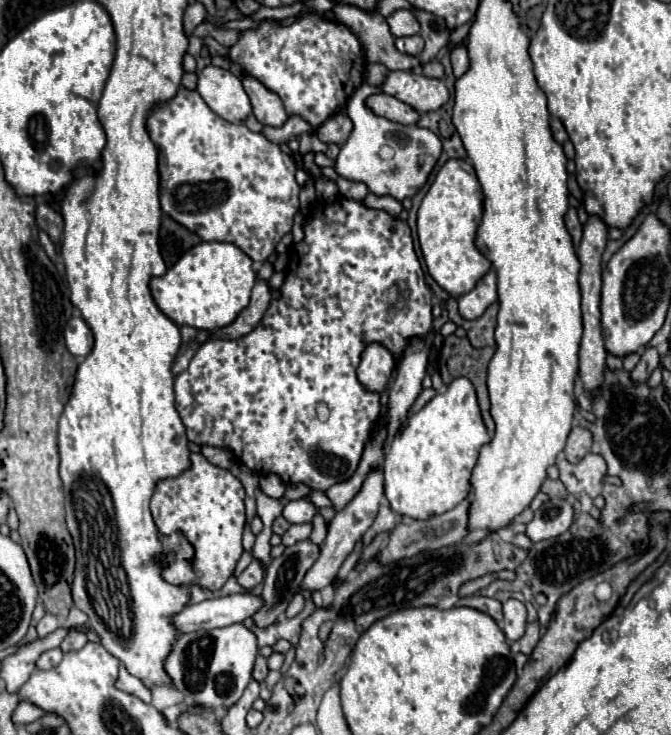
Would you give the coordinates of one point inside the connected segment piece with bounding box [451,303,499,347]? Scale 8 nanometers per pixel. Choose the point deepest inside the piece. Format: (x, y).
(480, 331)

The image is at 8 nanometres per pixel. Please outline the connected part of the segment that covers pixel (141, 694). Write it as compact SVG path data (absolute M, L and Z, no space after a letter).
M121 663L119 665L119 679L117 679L117 687L125 693L131 693L135 697L139 697L145 703L151 703L151 691L145 687L145 683L139 677L133 677L127 667Z

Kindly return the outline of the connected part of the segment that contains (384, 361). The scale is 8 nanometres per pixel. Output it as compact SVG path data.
M369 345L363 355L361 363L357 367L357 379L369 393L383 393L389 383L395 369L395 359L383 345Z

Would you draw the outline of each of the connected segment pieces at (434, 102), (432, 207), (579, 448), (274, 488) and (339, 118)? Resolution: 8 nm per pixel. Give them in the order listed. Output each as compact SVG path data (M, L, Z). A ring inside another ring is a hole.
M389 71L379 89L411 105L417 113L437 111L449 99L449 91L441 79L429 79L411 71Z
M449 159L429 187L419 213L417 233L431 277L453 297L471 291L491 269L491 263L477 251L473 239L483 215L483 197L473 165L467 159Z
M573 427L569 437L567 437L567 445L565 445L565 459L569 463L577 463L579 459L583 459L583 455L591 449L591 433L583 427Z
M263 475L259 483L261 491L273 499L283 499L285 497L285 485L279 479L279 475Z
M333 115L315 133L325 143L343 145L347 141L351 129L353 129L353 121L347 115Z

